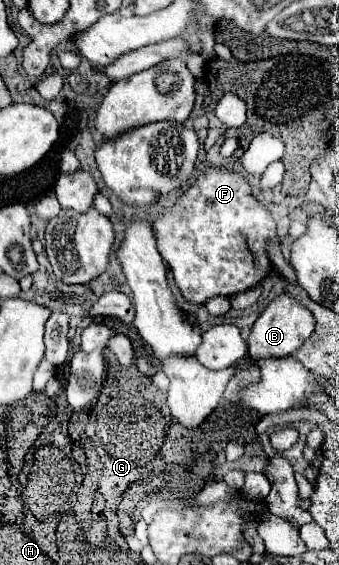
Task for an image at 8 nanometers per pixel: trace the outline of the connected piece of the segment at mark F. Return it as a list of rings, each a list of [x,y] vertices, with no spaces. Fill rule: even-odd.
[[[206,169],[196,185],[190,187],[172,209],[154,219],[154,235],[162,259],[172,269],[178,289],[190,303],[204,305],[204,301],[214,295],[248,291],[256,287],[272,269],[266,253],[266,241],[276,235],[276,223],[266,207],[252,197],[250,183],[228,169]]]

